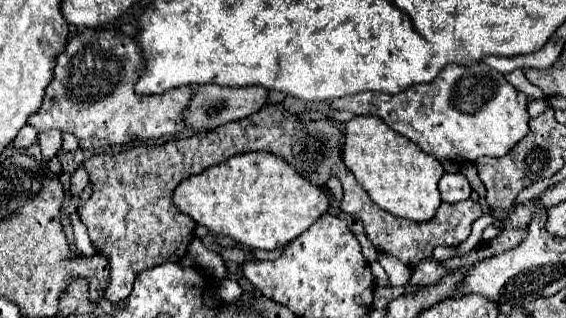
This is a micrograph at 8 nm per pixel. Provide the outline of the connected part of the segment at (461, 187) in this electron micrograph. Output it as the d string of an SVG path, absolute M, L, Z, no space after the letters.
M444 173L440 183L440 195L446 203L458 203L470 197L470 183L462 173Z

